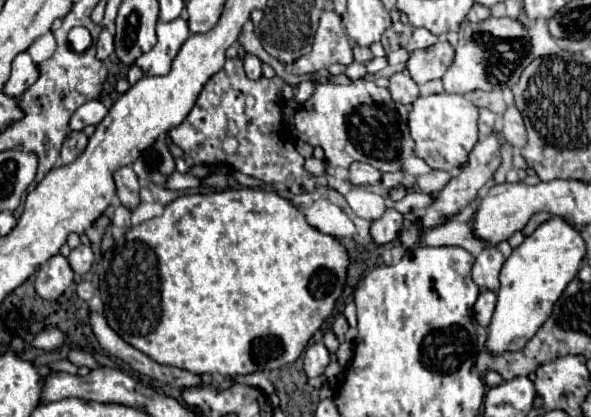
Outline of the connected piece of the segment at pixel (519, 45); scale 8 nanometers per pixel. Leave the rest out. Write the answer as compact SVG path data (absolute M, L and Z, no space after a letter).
M487 18L485 22L479 24L471 24L465 22L459 30L459 42L455 46L455 60L449 66L449 70L443 76L443 86L445 92L449 94L465 94L471 90L495 90L497 86L511 86L523 72L523 68L531 62L531 40L529 40L529 32L527 28L513 18Z

